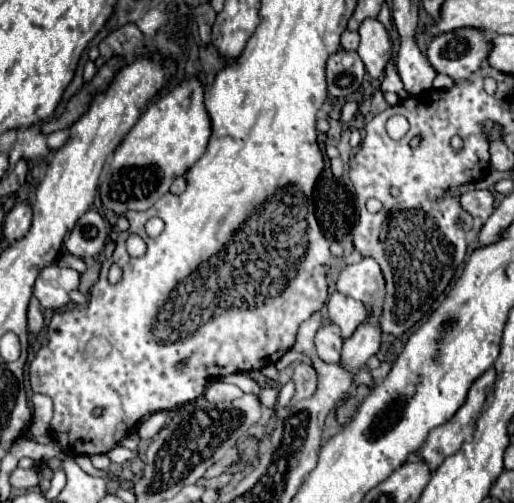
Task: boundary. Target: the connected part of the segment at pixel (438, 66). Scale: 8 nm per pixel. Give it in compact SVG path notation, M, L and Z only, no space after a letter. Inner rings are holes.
M459 28L435 36L427 48L427 60L435 72L461 80L471 78L481 68L489 48L491 44L481 30Z

